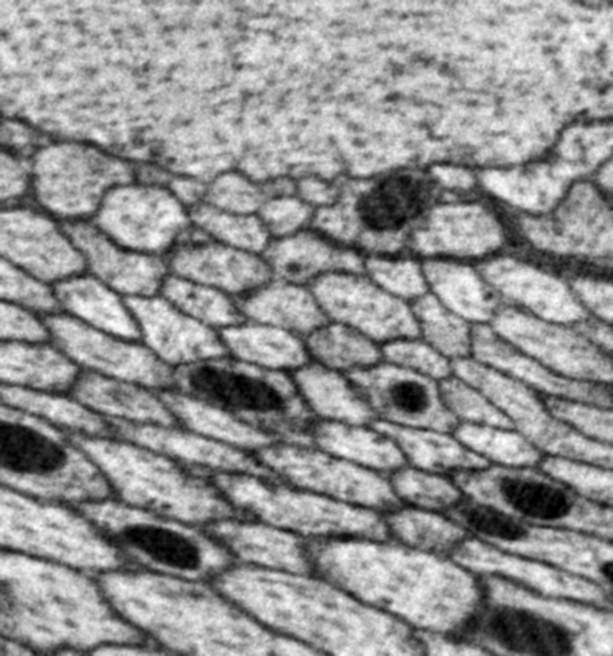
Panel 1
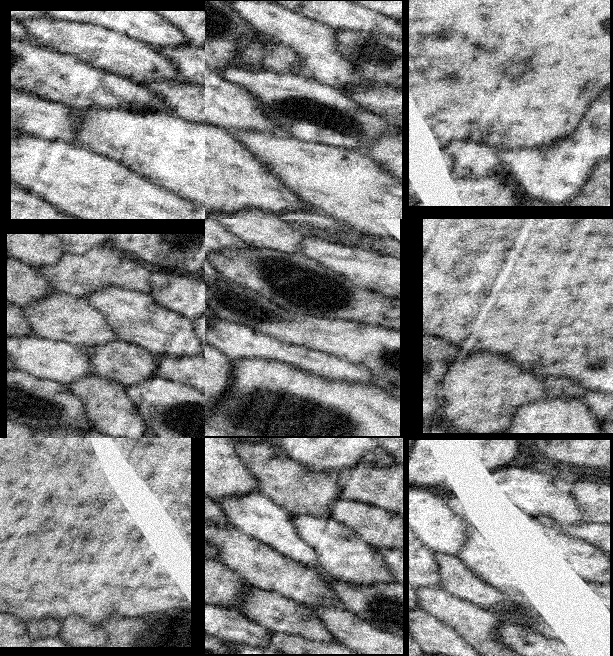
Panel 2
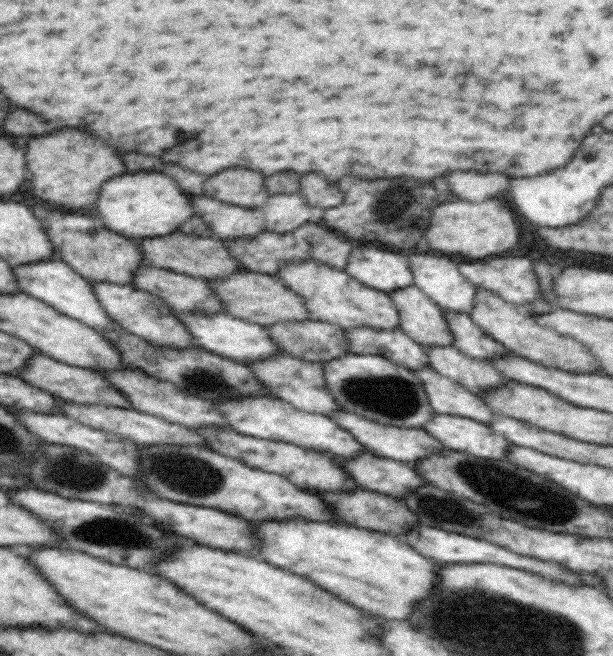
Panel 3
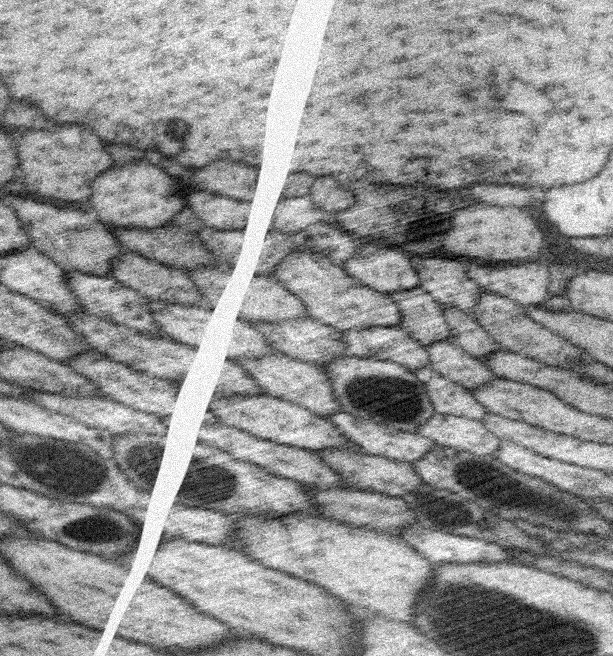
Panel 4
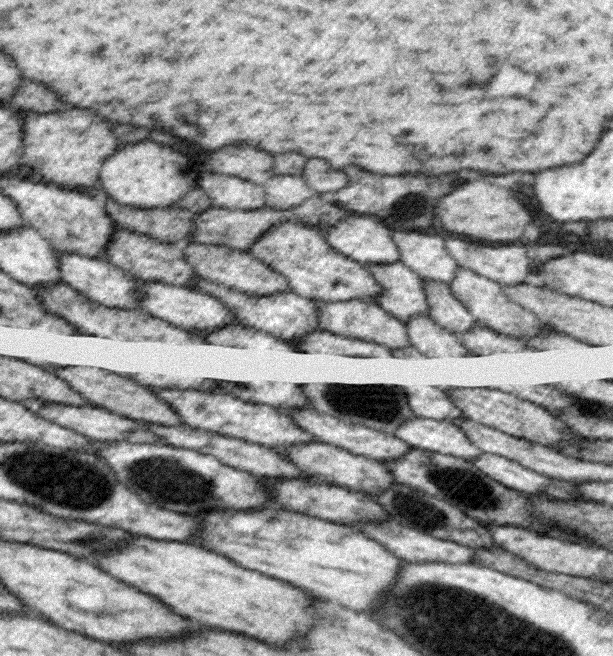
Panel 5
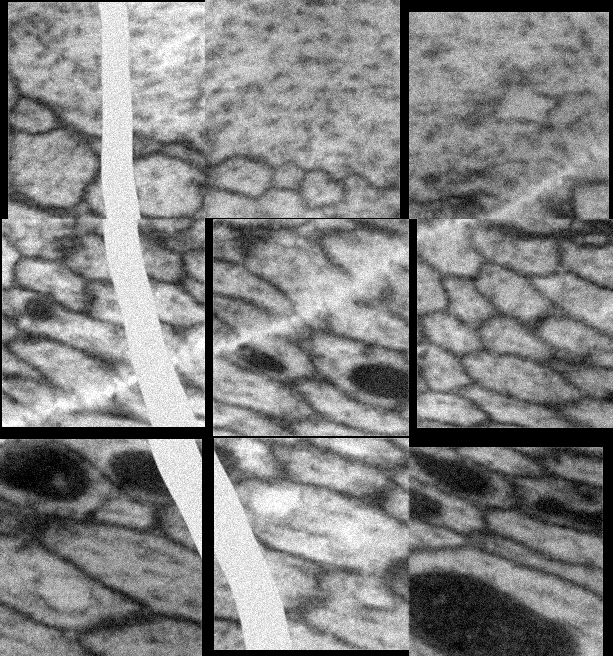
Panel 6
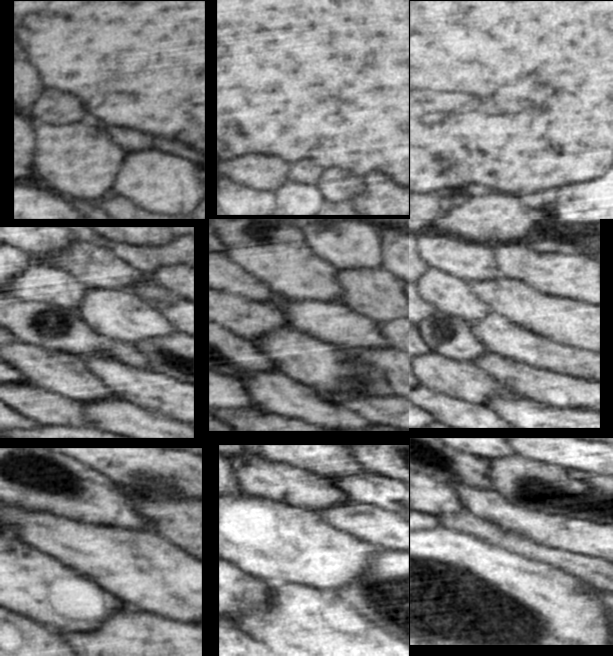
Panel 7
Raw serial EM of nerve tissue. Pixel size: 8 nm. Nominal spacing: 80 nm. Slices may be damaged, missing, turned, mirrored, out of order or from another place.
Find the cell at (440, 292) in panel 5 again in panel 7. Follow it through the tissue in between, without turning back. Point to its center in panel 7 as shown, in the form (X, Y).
(409, 306)

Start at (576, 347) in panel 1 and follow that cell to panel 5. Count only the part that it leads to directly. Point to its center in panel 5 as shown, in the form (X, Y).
(488, 304)

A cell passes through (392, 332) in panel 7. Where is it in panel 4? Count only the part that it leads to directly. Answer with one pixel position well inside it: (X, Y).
(446, 358)

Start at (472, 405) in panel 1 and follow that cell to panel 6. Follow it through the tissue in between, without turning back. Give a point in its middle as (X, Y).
(441, 369)

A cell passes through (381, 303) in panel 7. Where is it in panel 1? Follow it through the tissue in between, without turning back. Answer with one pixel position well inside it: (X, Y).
(448, 334)

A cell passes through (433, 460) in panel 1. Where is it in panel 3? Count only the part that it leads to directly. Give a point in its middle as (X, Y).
(406, 445)

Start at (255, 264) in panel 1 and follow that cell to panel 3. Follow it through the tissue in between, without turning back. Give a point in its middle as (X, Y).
(205, 258)

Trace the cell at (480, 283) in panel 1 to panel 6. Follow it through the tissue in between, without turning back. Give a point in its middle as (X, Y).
(448, 250)

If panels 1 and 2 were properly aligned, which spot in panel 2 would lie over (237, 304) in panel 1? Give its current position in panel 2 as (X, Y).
(36, 321)

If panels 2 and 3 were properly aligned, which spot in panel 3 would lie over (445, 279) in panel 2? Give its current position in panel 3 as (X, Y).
(31, 59)

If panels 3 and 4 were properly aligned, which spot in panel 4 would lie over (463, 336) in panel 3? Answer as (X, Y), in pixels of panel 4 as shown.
(474, 340)

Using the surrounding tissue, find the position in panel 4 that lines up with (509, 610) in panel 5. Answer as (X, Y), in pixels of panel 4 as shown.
(523, 601)

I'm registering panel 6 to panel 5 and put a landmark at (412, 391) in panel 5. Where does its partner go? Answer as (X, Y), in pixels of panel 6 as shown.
(438, 365)

